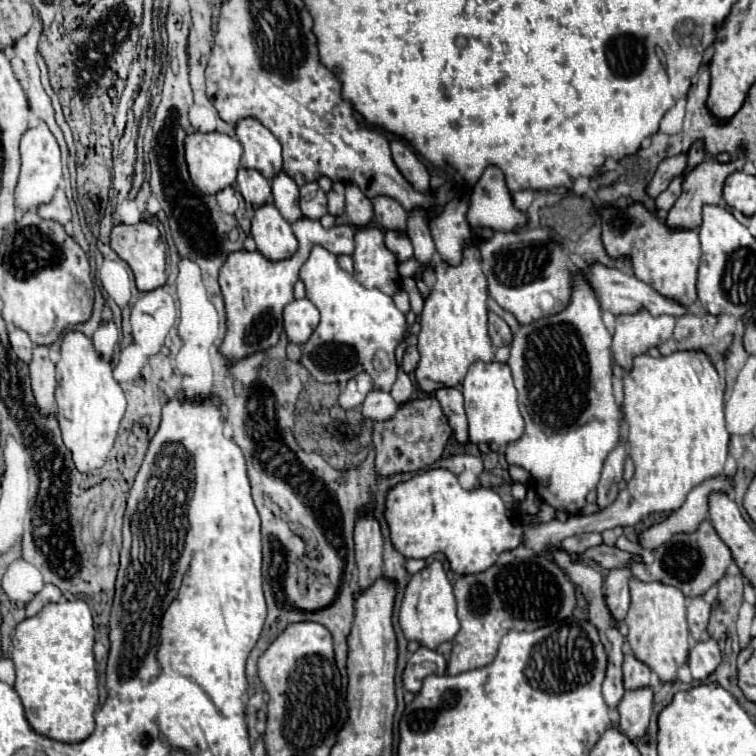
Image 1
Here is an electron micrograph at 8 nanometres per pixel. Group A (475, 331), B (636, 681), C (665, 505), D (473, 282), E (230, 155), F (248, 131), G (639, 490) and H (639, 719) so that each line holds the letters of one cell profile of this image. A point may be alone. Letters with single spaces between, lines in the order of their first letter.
A D
B
C G
E
F
H

